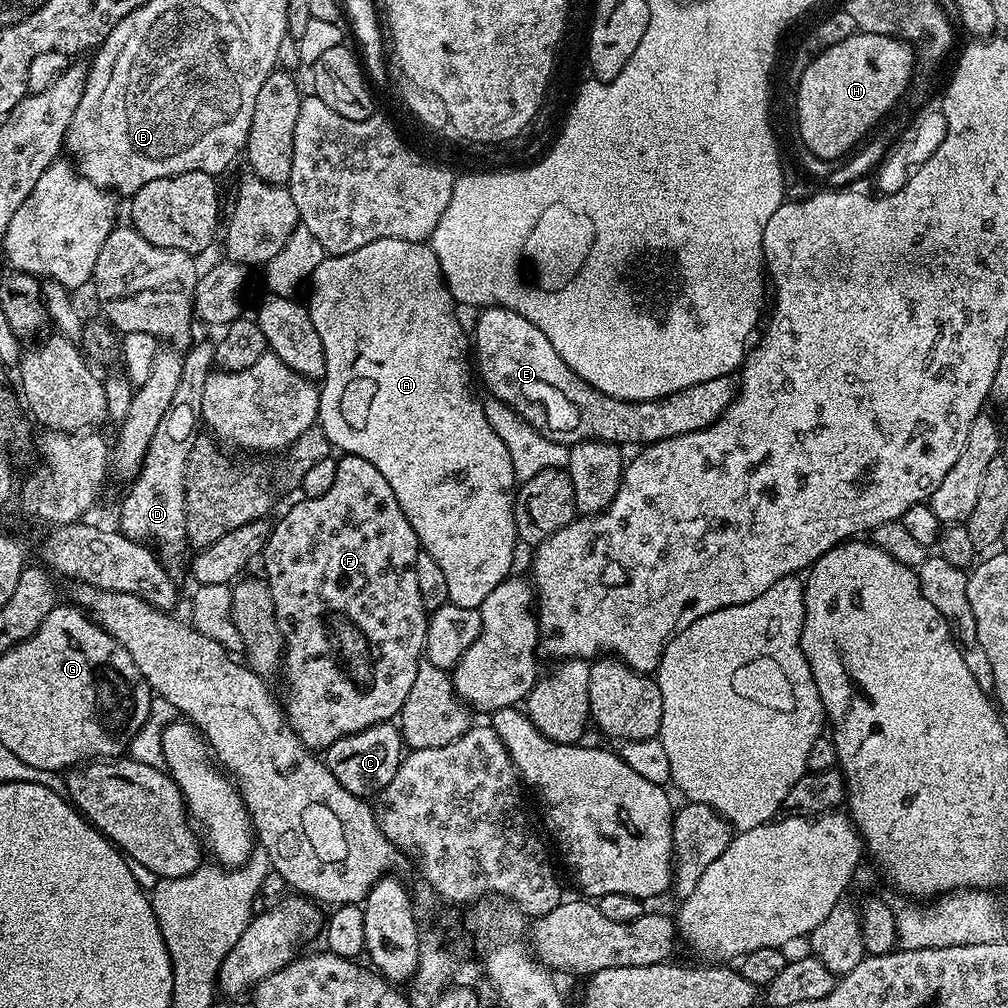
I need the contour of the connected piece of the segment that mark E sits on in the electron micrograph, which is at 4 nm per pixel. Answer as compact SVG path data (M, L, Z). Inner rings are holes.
M489 305L481 312L484 313L476 316L474 329L474 364L475 367L476 364L480 367L480 376L484 379L485 386L492 388L491 395L495 399L513 408L530 426L534 426L546 438L559 444L571 446L583 440L605 440L621 446L647 446L659 440L674 438L678 434L690 434L694 430L710 426L719 416L724 415L724 411L730 407L736 396L737 381L731 375L726 375L698 382L694 386L686 386L686 390L678 390L657 400L610 398L594 390L594 386L590 386L582 378L578 378L578 374L574 374L574 370L570 370L566 362L562 362L558 350L550 346L550 338L546 338L546 334L542 334L542 330L534 326L534 322L522 318L522 314L500 305Z

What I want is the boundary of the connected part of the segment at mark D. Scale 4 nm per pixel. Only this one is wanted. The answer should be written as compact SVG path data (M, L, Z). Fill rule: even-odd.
M193 343L183 353L183 358L182 378L174 389L174 402L170 402L170 410L162 414L162 422L158 422L158 430L154 430L140 472L127 485L128 493L120 504L118 524L119 531L132 540L151 542L157 549L160 547L172 556L186 548L184 471L197 435L196 420L198 424L198 405L202 402L202 390L206 390L206 378L214 364L213 345Z

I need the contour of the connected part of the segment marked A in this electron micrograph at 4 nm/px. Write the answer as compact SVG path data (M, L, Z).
M382 238L378 242L370 242L370 246L362 246L362 250L354 250L350 254L342 254L341 256L325 255L324 261L312 271L310 277L311 284L312 293L309 294L308 300L306 299L306 307L310 314L310 322L314 322L314 330L318 330L318 334L322 338L322 350L326 354L326 370L324 371L323 381L319 385L320 415L318 417L318 427L326 434L326 438L332 444L333 449L339 450L341 453L349 456L366 458L366 462L378 466L378 474L382 474L382 478L386 478L386 482L390 482L390 490L394 490L394 498L398 498L398 506L402 506L402 514L406 514L406 522L410 522L410 526L418 538L421 549L428 552L430 558L434 558L434 562L438 562L439 568L442 569L442 575L446 578L446 590L448 591L449 601L458 606L479 608L480 603L486 598L486 594L490 594L490 590L494 590L494 586L498 586L503 580L507 580L513 571L512 559L516 556L516 548L518 549L516 527L514 526L514 502L516 501L518 481L514 474L514 462L510 462L510 450L506 450L506 442L502 442L502 438L498 438L498 434L494 434L494 426L490 426L490 422L486 418L481 397L478 398L472 393L472 376L468 373L468 364L470 368L470 340L469 337L468 340L464 337L466 329L461 317L459 315L456 317L458 305L452 299L452 293L449 292L448 285L444 282L444 275L440 272L440 263L434 254L434 250L424 242L406 242L402 238Z

